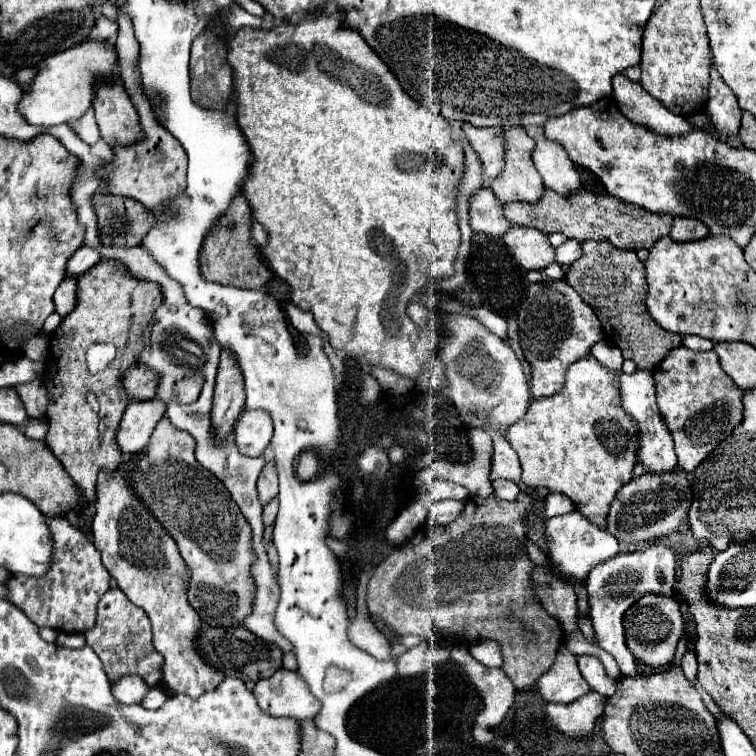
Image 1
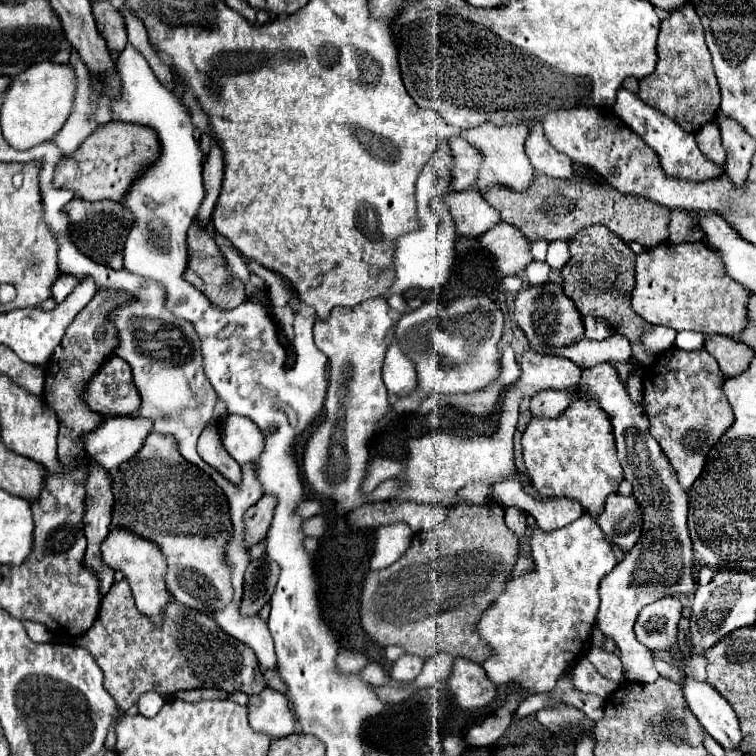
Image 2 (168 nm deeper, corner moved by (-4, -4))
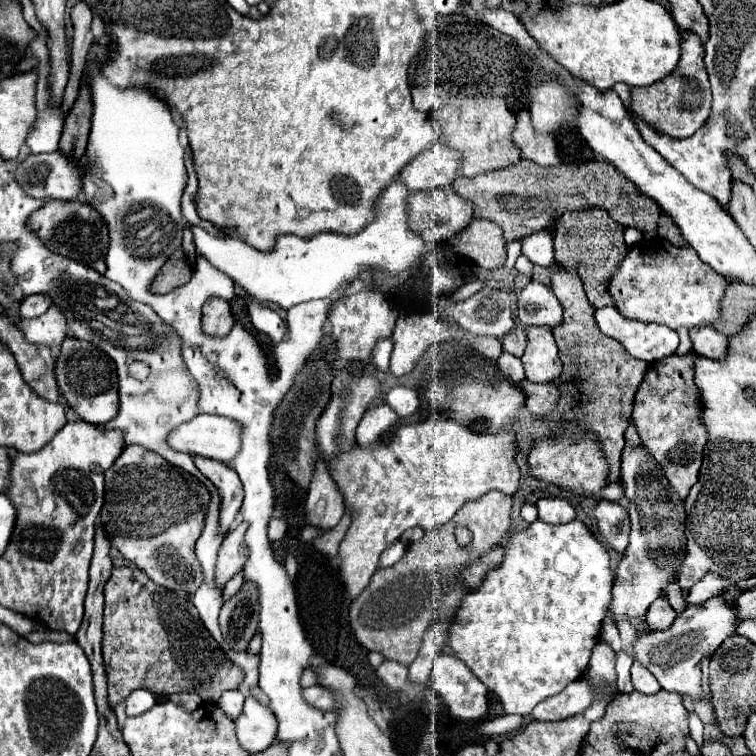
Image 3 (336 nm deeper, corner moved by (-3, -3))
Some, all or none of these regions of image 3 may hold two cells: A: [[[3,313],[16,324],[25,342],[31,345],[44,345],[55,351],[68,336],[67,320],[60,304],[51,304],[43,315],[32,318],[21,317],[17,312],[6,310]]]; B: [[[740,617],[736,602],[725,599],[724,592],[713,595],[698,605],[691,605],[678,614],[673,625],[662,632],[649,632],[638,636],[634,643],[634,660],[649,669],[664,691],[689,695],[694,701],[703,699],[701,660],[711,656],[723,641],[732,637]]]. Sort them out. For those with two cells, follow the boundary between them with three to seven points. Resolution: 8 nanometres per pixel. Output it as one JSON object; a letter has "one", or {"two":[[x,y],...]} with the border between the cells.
{"A":"one","B":"one"}

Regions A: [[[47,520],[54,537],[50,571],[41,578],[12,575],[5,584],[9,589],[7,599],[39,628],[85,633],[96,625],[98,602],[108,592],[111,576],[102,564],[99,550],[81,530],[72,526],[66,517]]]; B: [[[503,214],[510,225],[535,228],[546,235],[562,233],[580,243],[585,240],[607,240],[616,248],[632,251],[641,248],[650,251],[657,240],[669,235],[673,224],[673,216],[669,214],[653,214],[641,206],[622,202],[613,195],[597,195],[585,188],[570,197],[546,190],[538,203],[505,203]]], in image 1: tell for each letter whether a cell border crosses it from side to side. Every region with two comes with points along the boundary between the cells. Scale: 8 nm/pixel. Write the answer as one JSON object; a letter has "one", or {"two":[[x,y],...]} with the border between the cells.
{"A":"one","B":"one"}

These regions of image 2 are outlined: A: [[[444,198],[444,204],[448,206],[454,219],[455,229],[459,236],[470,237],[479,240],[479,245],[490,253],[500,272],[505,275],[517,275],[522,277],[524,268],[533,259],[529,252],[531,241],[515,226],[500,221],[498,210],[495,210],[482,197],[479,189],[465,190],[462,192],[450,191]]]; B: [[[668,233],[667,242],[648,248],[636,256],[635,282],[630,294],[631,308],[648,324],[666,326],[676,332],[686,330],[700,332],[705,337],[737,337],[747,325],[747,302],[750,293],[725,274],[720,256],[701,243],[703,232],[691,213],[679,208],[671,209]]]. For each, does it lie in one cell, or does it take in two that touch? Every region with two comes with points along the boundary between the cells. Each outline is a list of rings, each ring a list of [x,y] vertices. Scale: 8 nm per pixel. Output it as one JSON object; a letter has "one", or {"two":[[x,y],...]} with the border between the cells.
{"A":{"two":[[500,221],[488,229],[476,238]]},"B":{"two":[[668,242],[684,242],[700,242]]}}

